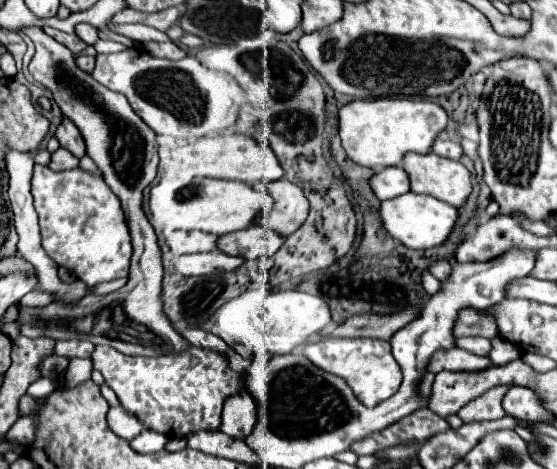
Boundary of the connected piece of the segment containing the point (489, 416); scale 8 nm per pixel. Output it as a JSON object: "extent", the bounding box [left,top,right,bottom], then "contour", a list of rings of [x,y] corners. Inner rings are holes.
{"extent":[457,385,511,422],"contour":[[[507,385],[491,388],[483,396],[479,396],[475,400],[471,400],[467,406],[463,406],[457,416],[463,422],[471,422],[471,420],[497,420],[497,418],[501,418],[503,416],[501,398],[511,387],[511,385]]]}

